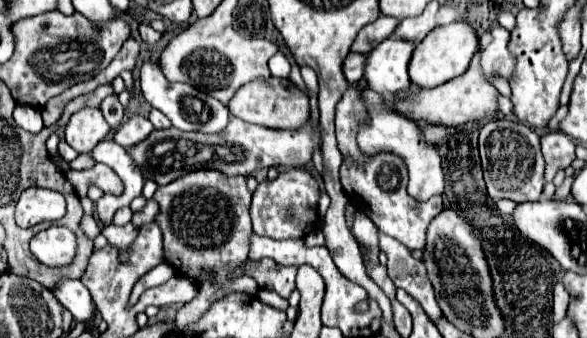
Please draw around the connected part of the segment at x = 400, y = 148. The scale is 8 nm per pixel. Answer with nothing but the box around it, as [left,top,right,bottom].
[358,90,444,202]

